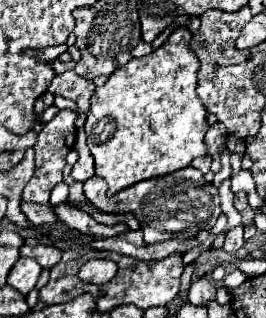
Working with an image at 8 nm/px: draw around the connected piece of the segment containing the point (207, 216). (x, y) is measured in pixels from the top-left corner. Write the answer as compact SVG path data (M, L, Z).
M184 167L168 177L154 177L142 183L136 183L116 197L108 197L104 189L104 179L90 177L84 181L86 199L102 213L132 213L140 221L146 243L160 243L168 239L188 239L196 237L198 231L210 231L222 213L218 189L212 183L206 183L204 175L194 167Z

